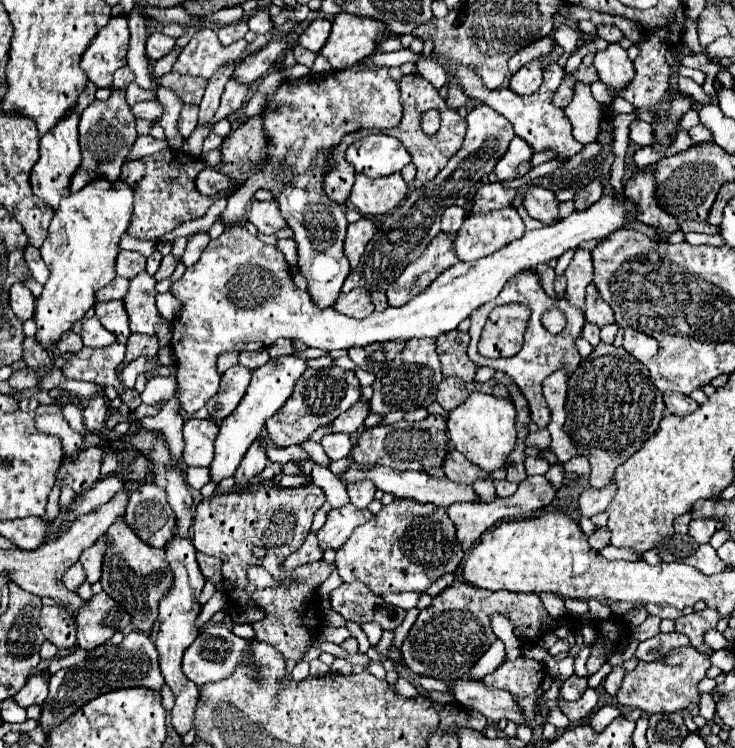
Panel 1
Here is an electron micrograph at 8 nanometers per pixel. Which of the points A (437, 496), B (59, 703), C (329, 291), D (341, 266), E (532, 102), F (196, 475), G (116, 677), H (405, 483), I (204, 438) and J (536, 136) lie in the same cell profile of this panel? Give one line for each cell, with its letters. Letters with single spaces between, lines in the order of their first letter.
A H
B G
C D
E J
F
I

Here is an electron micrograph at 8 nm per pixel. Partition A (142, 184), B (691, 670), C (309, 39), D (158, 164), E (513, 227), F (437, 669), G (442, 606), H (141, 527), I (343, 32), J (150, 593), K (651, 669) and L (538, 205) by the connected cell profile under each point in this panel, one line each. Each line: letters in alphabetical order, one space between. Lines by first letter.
A D
B K
C
E
F G
H
I
J
L

